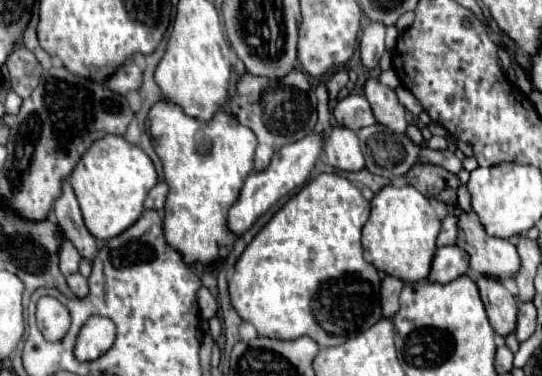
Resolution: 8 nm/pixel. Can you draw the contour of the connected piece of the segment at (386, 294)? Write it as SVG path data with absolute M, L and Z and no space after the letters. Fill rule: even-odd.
M387 275L381 281L381 309L383 309L383 317L391 319L397 311L399 311L399 293L403 289L403 281L397 277Z

